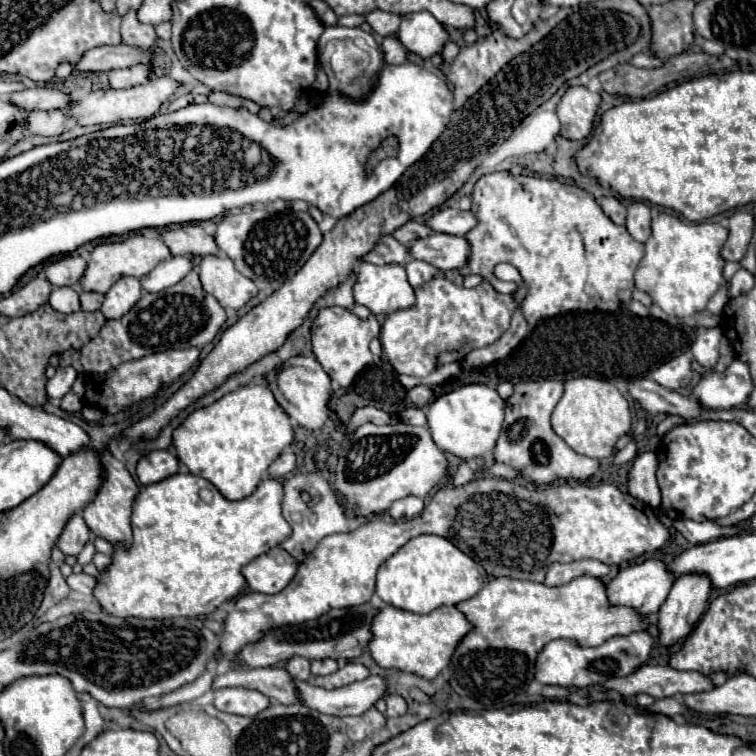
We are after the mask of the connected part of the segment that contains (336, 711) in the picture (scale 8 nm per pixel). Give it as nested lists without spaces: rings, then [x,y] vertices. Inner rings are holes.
[[[370,675],[364,681],[356,681],[338,689],[316,687],[308,681],[294,681],[294,685],[298,691],[298,701],[304,707],[334,717],[362,715],[380,697],[384,697],[384,681],[376,675]]]

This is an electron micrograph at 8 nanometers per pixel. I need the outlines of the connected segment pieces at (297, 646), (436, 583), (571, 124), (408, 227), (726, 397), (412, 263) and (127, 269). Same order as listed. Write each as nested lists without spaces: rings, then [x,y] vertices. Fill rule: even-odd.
[[[362,603],[356,607],[346,607],[346,609],[332,609],[328,613],[324,613],[318,619],[306,621],[306,623],[298,623],[298,625],[286,625],[286,627],[272,627],[268,631],[264,631],[264,635],[254,641],[248,643],[246,647],[242,647],[236,655],[236,665],[238,667],[272,667],[276,663],[284,663],[286,659],[300,655],[306,659],[356,659],[360,657],[366,649],[368,643],[372,639],[372,619],[378,615],[378,607],[374,607],[372,603]]]
[[[438,535],[412,537],[378,569],[378,597],[402,611],[430,613],[442,605],[458,605],[478,595],[484,583],[482,567],[464,555],[456,545]]]
[[[570,87],[564,97],[560,99],[558,103],[558,119],[560,119],[560,135],[564,139],[586,139],[590,135],[590,131],[594,129],[594,119],[596,119],[596,111],[598,111],[598,105],[600,105],[600,93],[592,93],[588,91],[586,87]]]
[[[408,221],[408,223],[404,223],[402,227],[398,227],[398,229],[392,233],[392,237],[394,237],[396,241],[400,241],[400,243],[408,245],[408,243],[412,243],[412,241],[420,239],[420,237],[430,235],[430,233],[432,233],[432,231],[430,231],[430,227],[426,227],[426,225],[422,225],[422,223],[418,223],[418,221]]]
[[[734,359],[724,373],[712,373],[708,377],[702,377],[692,389],[692,397],[696,397],[696,401],[704,409],[722,411],[744,405],[750,391],[752,379],[748,365],[740,359]]]
[[[410,259],[404,267],[406,267],[406,273],[408,273],[408,283],[412,287],[422,285],[436,275],[436,267],[430,267],[430,263],[422,263],[422,261],[416,261],[416,259]]]
[[[136,233],[136,235],[124,237],[124,241],[102,241],[90,251],[86,271],[80,279],[80,289],[94,291],[94,293],[106,293],[120,277],[126,277],[126,275],[142,277],[142,275],[150,273],[160,261],[164,261],[168,257],[170,257],[170,251],[158,235],[148,237],[148,235]]]

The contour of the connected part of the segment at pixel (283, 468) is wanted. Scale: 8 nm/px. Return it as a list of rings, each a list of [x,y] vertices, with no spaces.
[[[284,449],[280,453],[280,457],[268,467],[268,475],[274,479],[282,479],[286,475],[290,475],[296,469],[296,457],[292,453],[292,449]]]

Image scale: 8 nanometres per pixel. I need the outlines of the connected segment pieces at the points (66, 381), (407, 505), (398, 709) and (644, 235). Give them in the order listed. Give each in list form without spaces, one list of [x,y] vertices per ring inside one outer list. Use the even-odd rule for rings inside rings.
[[[58,367],[54,377],[48,379],[48,383],[46,383],[48,399],[62,399],[70,391],[74,379],[76,379],[74,367]]]
[[[404,497],[404,499],[398,499],[390,505],[388,513],[394,517],[394,519],[410,519],[410,517],[416,517],[420,515],[424,509],[424,501],[420,497]]]
[[[396,693],[388,695],[386,703],[388,703],[388,711],[386,711],[388,717],[400,717],[400,715],[406,715],[406,711],[408,711],[408,705],[406,705],[404,697],[400,697]]]
[[[632,201],[630,205],[628,205],[628,213],[626,213],[626,229],[628,229],[628,233],[636,239],[636,241],[640,241],[640,243],[644,243],[646,239],[648,239],[648,235],[650,235],[650,207],[646,205],[646,203],[642,203],[642,201]]]

